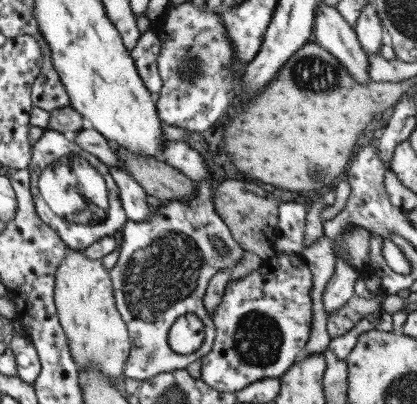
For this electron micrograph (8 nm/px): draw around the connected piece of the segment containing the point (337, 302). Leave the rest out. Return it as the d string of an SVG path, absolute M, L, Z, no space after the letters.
M339 252L334 254L334 272L321 294L321 304L326 314L339 310L345 302L354 298L354 283L357 276L362 273L351 267L345 258L341 258Z

